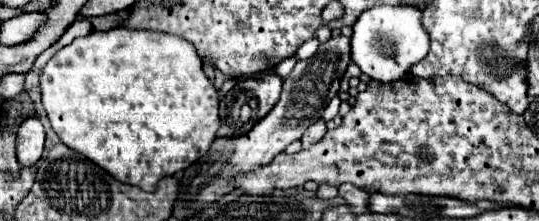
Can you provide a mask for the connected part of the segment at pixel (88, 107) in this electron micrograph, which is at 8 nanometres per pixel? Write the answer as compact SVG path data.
M113 28L109 32L91 32L89 36L75 38L69 46L61 48L47 62L47 66L43 68L41 94L43 94L43 106L45 106L45 112L49 116L51 128L55 130L55 134L61 138L63 144L67 144L71 150L83 154L85 158L89 158L91 162L101 166L105 172L115 176L115 180L139 186L139 188L149 190L149 192L153 192L157 188L161 178L173 176L175 172L185 170L195 160L199 160L199 156L203 156L203 152L207 152L207 148L215 140L215 132L219 128L219 112L217 112L219 110L219 98L217 98L217 90L207 80L207 76L203 74L201 60L197 56L193 44L187 42L187 40L181 40L177 36L165 36L161 32L131 32L127 28Z

